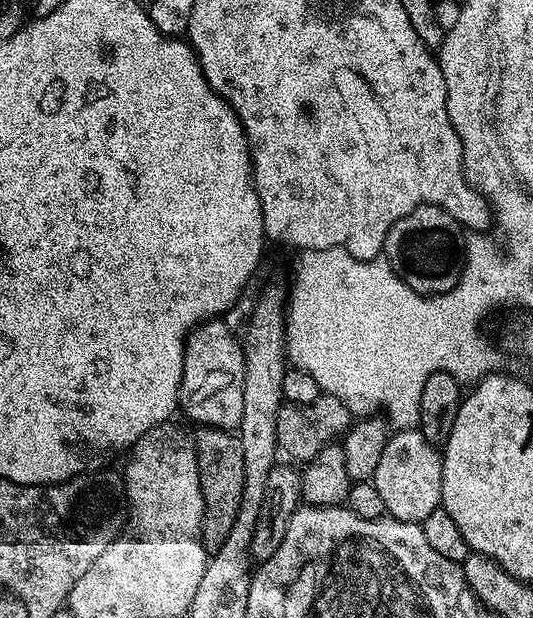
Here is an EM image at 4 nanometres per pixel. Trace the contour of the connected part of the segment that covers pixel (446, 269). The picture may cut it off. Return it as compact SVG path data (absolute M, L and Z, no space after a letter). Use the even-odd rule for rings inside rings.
M421 204L412 210L412 214L400 218L392 230L388 230L384 259L390 269L421 296L439 296L451 292L456 282L460 282L466 259L464 229L443 208Z

